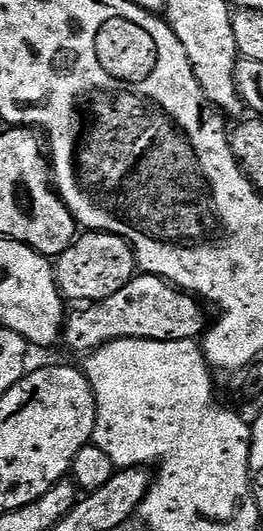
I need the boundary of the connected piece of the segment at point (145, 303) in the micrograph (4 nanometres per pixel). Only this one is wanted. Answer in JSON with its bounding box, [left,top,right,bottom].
[63,275,207,355]

